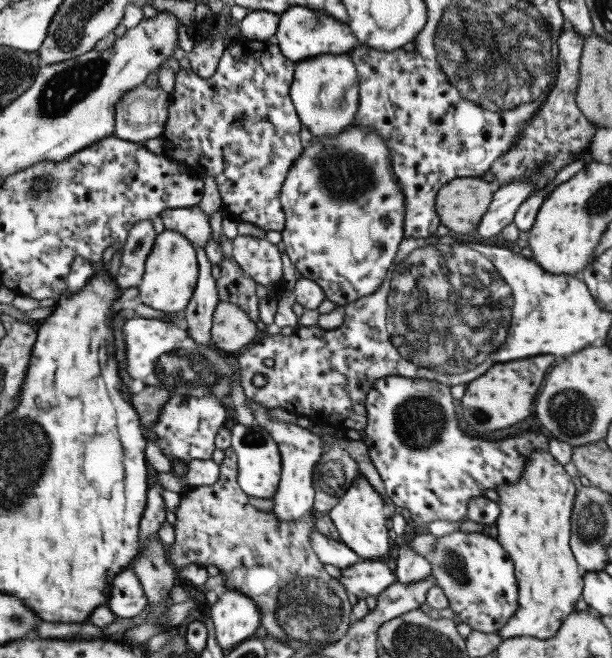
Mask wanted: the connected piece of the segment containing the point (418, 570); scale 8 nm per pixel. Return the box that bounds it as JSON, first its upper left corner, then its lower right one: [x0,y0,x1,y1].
[394,540,431,584]

